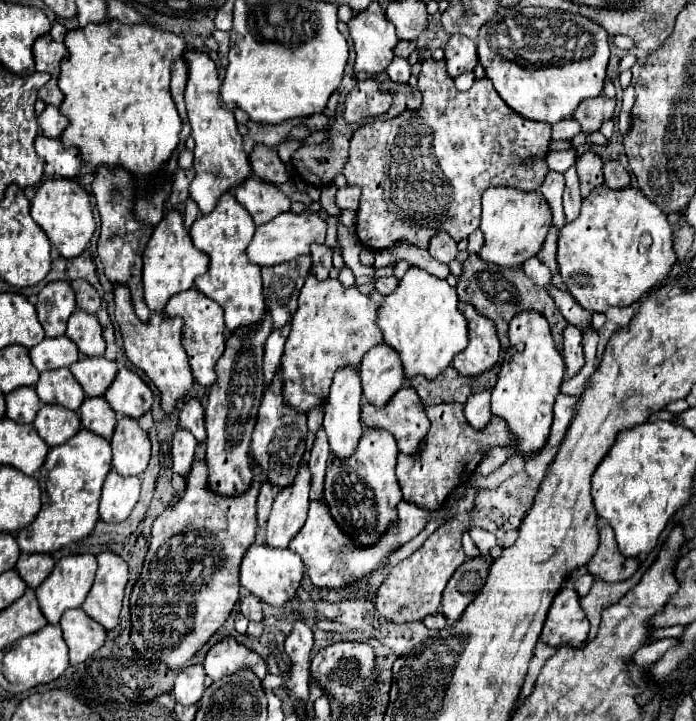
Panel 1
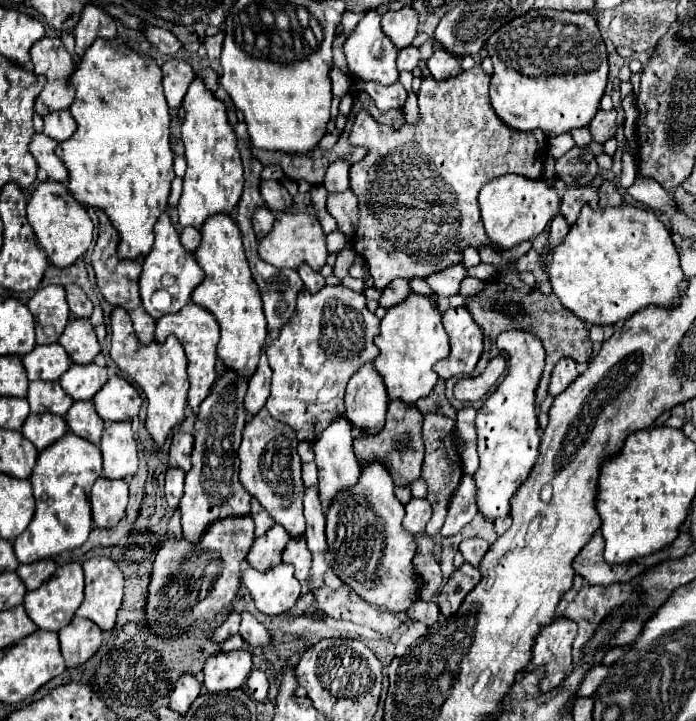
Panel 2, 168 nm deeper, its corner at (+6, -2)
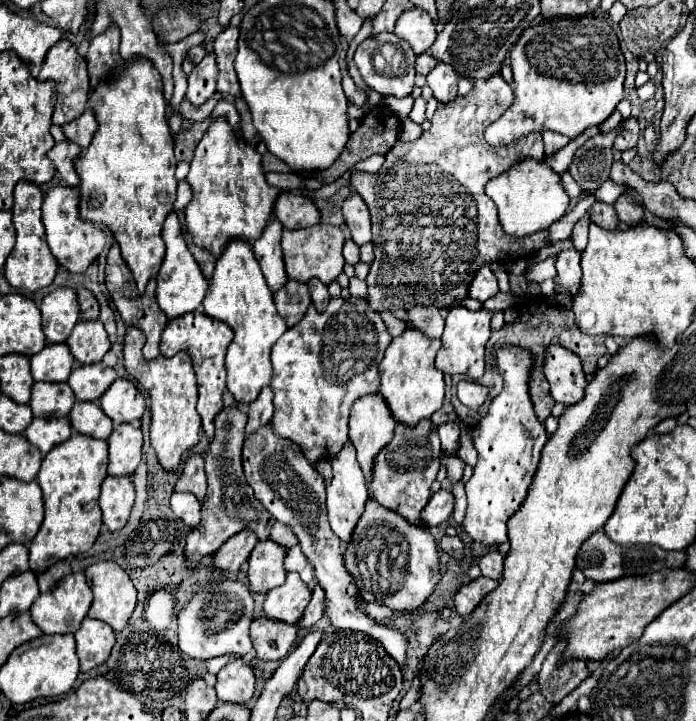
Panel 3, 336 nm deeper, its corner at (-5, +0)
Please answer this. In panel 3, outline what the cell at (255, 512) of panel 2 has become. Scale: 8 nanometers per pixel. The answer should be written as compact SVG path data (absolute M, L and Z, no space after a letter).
M274 522L272 530L270 530L270 538L272 538L274 542L282 544L284 548L292 548L294 544L298 544L296 534L292 532L292 528L288 528L288 526L282 524L282 522Z

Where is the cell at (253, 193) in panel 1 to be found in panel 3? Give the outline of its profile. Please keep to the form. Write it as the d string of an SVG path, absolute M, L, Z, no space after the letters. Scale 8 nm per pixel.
M272 218L260 240L256 240L252 244L254 248L254 254L256 254L256 260L260 262L260 268L262 268L262 274L270 286L270 290L278 290L284 280L286 280L286 272L284 272L284 262L282 262L282 250L280 250L280 236L282 236L282 224L280 220Z

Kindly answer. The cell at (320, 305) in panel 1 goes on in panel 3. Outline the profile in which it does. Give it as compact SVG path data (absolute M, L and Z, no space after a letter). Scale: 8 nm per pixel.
M332 298L324 312L318 312L314 304L308 308L304 318L288 328L282 338L272 348L272 390L274 390L274 430L278 436L290 438L300 444L304 456L314 464L320 458L334 458L340 448L348 440L348 418L350 408L358 396L376 392L380 386L380 356L384 356L384 348L392 342L386 324L380 314L368 306L366 298Z

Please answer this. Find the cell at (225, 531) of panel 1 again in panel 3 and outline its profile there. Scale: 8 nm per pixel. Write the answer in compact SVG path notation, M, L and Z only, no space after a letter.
M242 530L236 536L228 538L218 552L214 552L212 556L212 568L216 572L232 572L236 574L242 564L248 562L250 552L254 550L258 538L252 530Z

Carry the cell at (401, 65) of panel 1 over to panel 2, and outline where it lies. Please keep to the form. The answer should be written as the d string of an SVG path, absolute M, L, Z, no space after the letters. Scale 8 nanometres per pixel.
M363 82L361 90L373 98L375 106L379 110L391 110L391 108L403 108L407 100L407 90L401 86L401 82L395 82L391 86L381 86L377 82Z

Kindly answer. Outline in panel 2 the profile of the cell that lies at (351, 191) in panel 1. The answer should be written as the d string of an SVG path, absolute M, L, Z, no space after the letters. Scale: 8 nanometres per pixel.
M353 190L329 194L327 210L337 220L337 230L343 232L347 240L353 240L353 230L357 230L357 222L359 222L357 198L355 198Z

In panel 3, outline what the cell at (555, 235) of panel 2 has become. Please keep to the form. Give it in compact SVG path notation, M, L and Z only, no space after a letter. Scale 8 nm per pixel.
M574 246L558 252L556 270L558 270L558 290L566 290L574 296L580 284L580 252Z

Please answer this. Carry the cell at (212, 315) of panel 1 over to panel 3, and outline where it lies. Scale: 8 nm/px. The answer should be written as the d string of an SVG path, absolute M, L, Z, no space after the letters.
M196 310L188 312L184 316L178 316L166 324L166 330L162 334L160 354L174 356L180 350L186 350L192 356L192 364L198 378L198 414L202 418L202 428L208 434L208 438L214 436L214 416L222 408L222 392L226 390L226 368L224 368L224 356L226 348L230 346L234 338L234 332L228 324Z

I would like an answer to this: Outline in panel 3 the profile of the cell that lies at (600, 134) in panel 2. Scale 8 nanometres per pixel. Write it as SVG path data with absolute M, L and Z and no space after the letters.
M634 116L626 118L624 120L624 130L616 136L614 140L614 148L618 150L628 150L628 148L634 148L636 146L636 140L640 136L640 128L638 128L638 122Z

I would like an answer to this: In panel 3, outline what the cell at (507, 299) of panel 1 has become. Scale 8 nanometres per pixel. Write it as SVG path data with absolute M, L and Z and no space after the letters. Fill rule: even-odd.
M536 298L534 300L534 306L532 304L524 304L518 308L518 318L512 322L512 324L504 324L500 330L494 330L488 344L486 344L486 376L482 380L490 380L490 372L494 370L494 352L498 346L502 344L516 344L516 346L522 346L522 348L528 348L532 350L532 354L536 356L536 364L534 364L534 372L532 372L532 380L544 380L544 404L534 404L536 408L536 414L538 418L544 422L546 416L550 416L550 410L552 410L552 396L550 396L550 386L546 382L546 376L542 372L542 366L544 366L544 358L546 358L546 352L548 352L548 346L552 340L558 340L564 348L576 352L582 360L582 366L584 366L584 372L586 374L592 374L596 368L598 368L598 360L600 356L606 354L606 346L604 346L604 336L586 336L580 332L580 328L576 328L576 322L574 322L574 316L572 316L572 310L566 308L566 310L560 310L558 306L550 306L544 298ZM536 306L536 318L532 314L532 308Z

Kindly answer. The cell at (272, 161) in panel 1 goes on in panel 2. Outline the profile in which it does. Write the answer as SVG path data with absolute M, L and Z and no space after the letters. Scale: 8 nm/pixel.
M267 180L261 182L261 196L265 200L265 206L273 212L281 212L285 208L293 206L293 198L291 194L285 190L285 186L281 186L277 180Z

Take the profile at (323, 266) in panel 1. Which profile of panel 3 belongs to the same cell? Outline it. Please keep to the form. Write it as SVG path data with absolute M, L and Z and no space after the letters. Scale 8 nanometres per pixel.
M312 278L308 282L308 288L310 288L310 294L312 294L312 302L316 308L324 310L328 306L328 300L330 300L330 294L328 294L328 286L324 286L320 280Z

